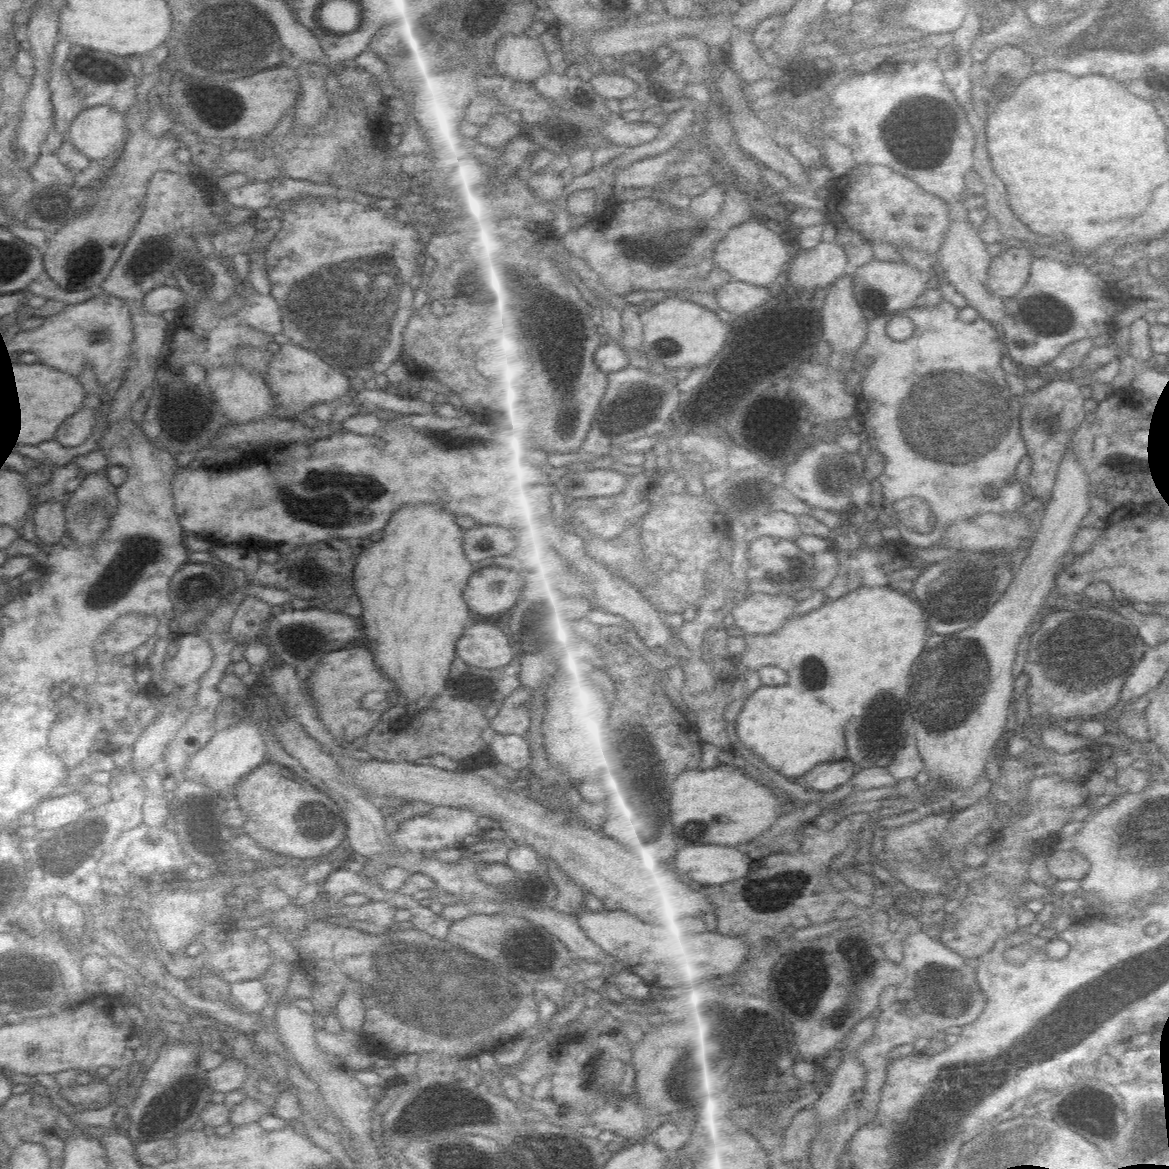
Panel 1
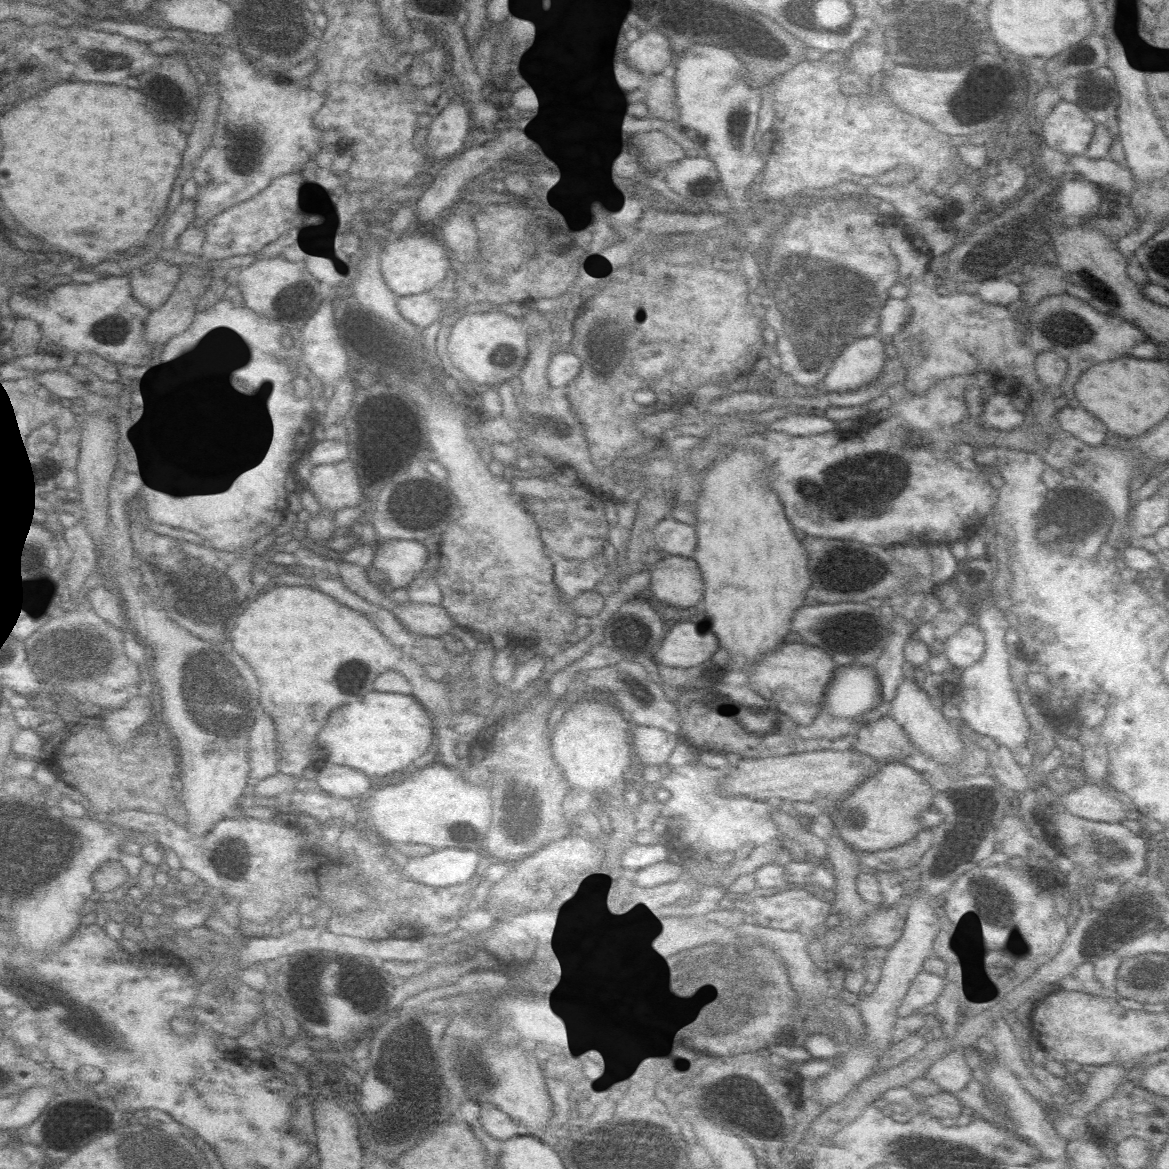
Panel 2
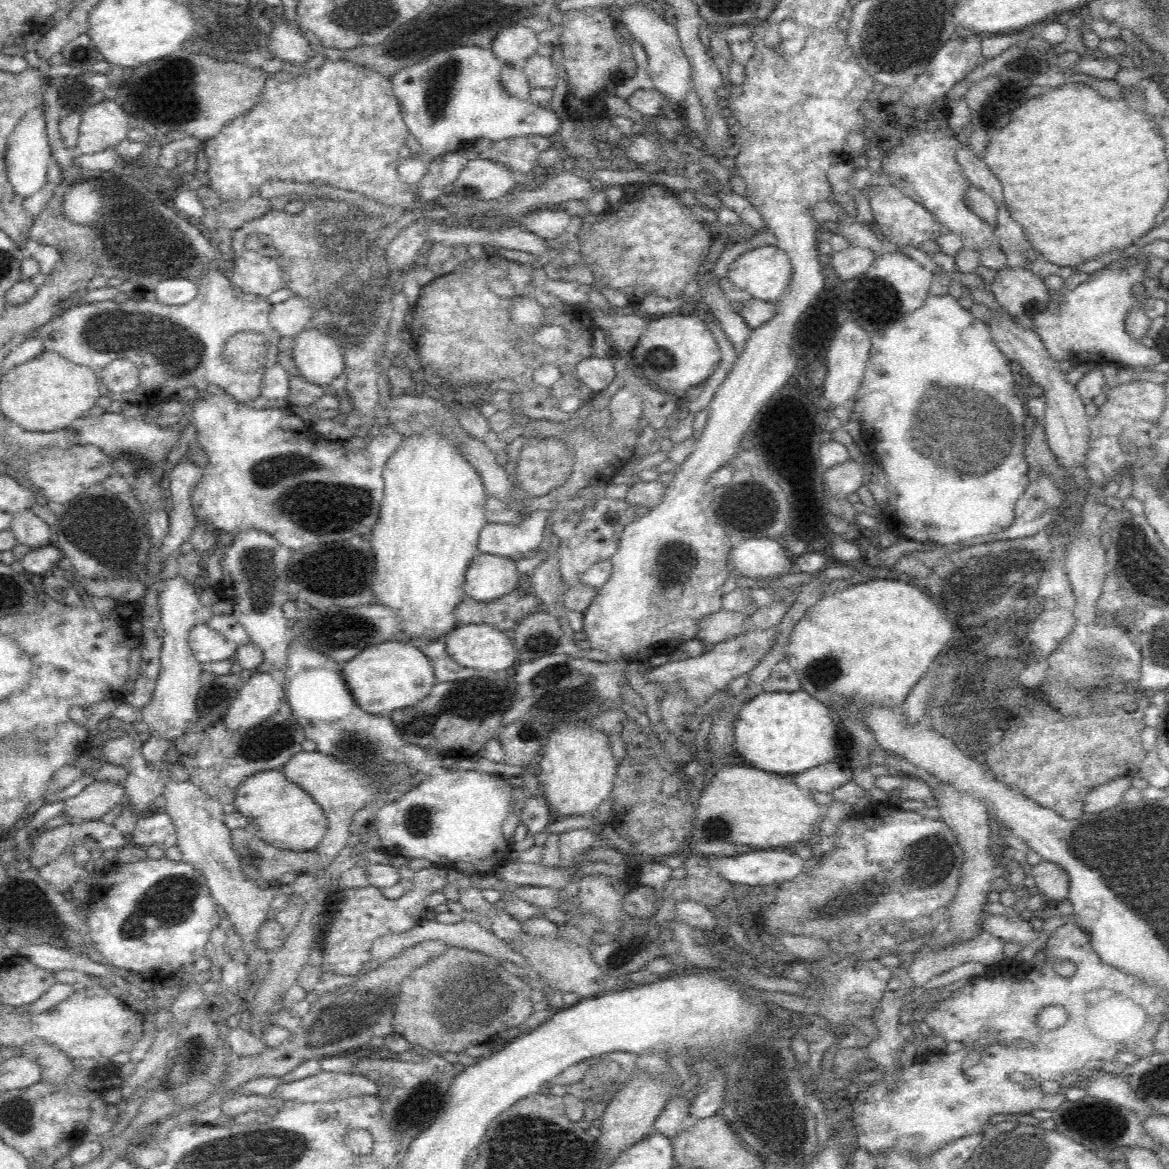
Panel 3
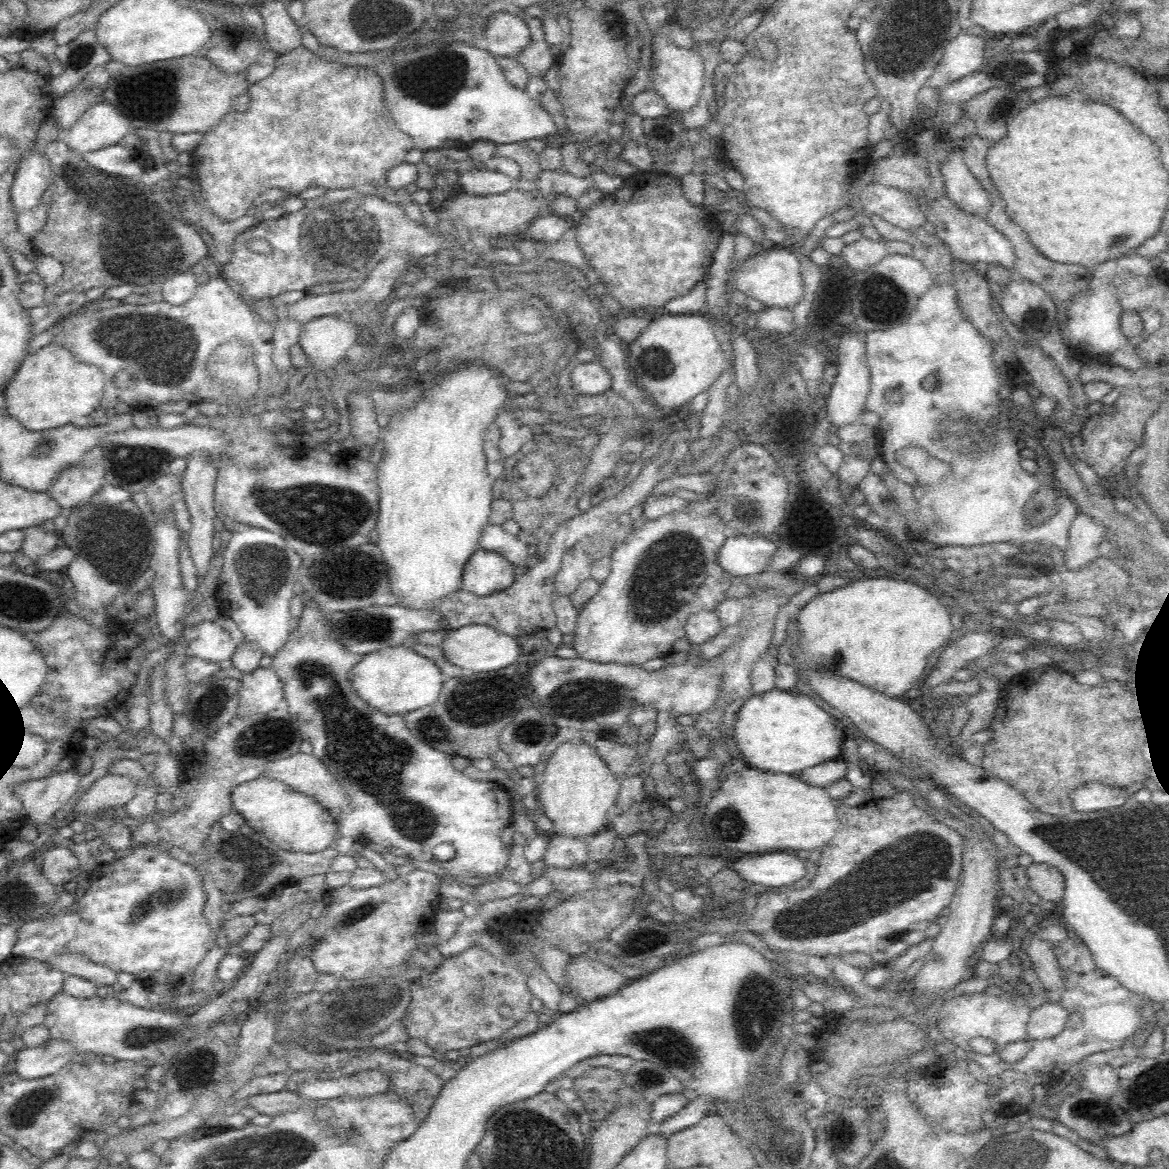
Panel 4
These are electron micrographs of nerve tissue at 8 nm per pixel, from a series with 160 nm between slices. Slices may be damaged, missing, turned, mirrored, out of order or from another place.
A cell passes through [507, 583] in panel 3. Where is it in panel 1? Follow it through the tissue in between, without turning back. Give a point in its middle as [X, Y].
[493, 590]

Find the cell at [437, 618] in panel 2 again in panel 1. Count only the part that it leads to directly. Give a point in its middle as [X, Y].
[760, 613]

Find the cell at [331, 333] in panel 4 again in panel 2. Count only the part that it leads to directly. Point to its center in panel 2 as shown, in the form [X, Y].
[862, 363]

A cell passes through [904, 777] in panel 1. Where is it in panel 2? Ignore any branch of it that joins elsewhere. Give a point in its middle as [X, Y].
[261, 746]

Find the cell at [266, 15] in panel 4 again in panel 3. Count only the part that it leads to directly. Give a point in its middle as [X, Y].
[286, 42]

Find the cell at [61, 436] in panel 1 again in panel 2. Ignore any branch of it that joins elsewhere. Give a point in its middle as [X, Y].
[1078, 422]

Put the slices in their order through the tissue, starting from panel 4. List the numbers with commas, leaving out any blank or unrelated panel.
4, 3, 2, 1

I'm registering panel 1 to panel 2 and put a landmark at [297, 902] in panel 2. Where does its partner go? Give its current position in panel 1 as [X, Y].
[870, 897]

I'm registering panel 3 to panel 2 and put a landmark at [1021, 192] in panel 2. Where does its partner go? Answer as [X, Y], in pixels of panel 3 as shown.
[147, 192]

